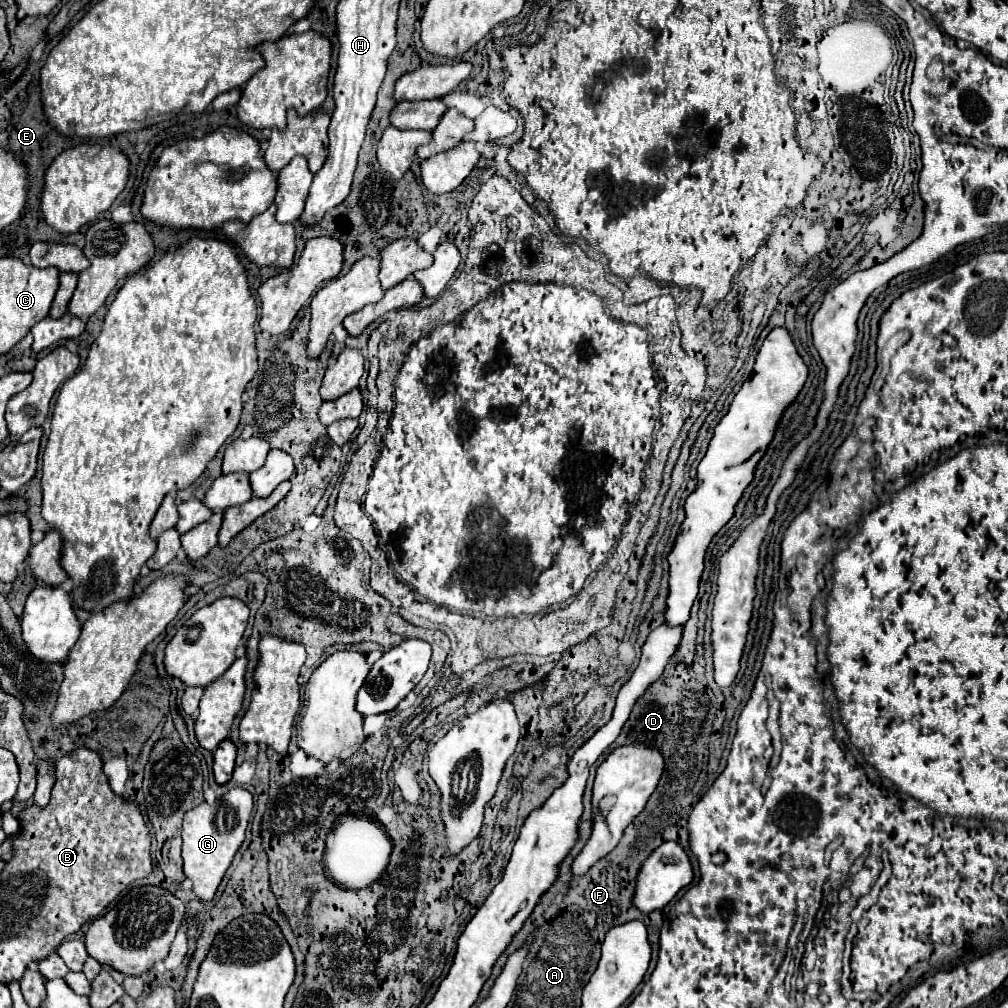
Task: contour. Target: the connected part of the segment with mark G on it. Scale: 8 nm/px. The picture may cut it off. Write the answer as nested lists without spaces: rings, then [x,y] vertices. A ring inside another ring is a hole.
[[[232,788],[216,804],[200,804],[184,814],[184,830],[182,830],[182,858],[184,858],[184,874],[192,880],[194,894],[208,902],[214,898],[228,866],[234,860],[240,844],[244,842],[248,820],[254,808],[254,798],[246,788]]]

